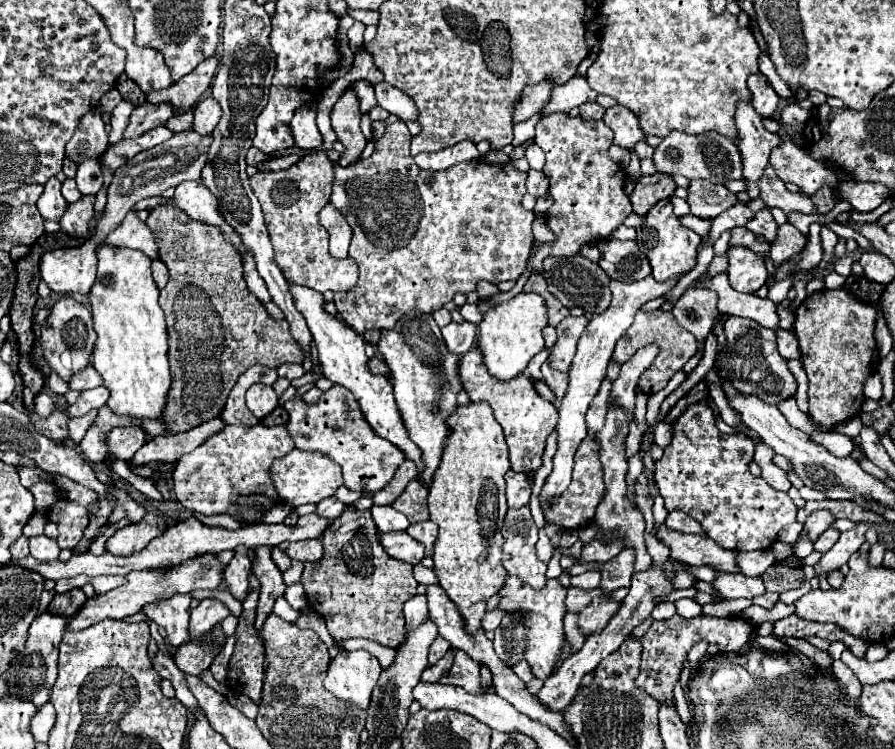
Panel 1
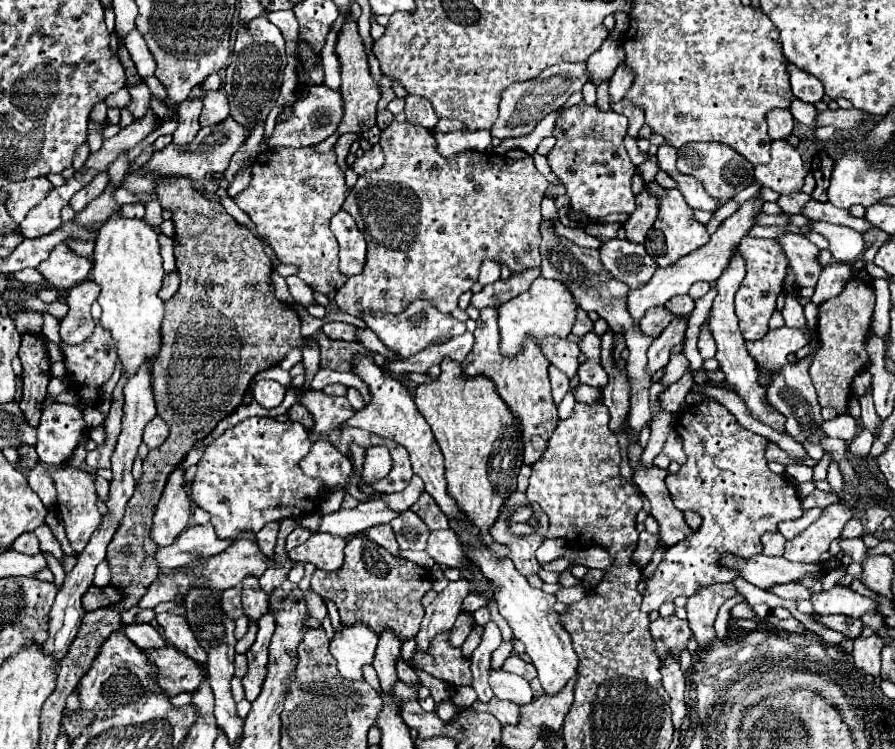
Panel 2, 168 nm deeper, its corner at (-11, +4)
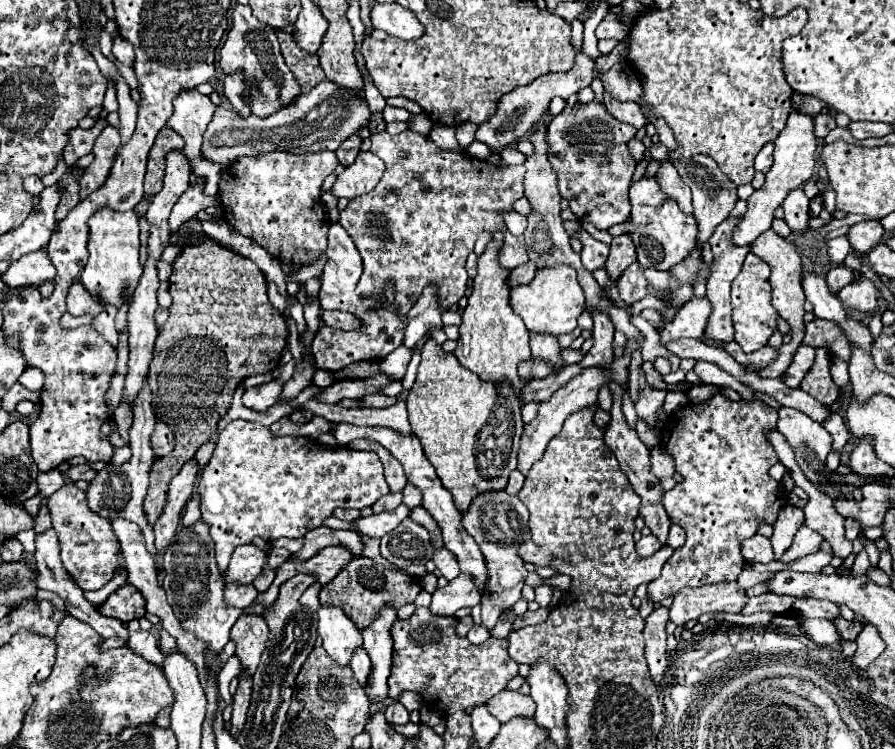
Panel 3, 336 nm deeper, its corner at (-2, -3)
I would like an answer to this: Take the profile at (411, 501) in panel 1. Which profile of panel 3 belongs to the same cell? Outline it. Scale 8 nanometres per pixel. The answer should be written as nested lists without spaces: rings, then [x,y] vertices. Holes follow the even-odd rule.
[[[417,506],[411,510],[411,520],[415,520],[417,524],[425,526],[427,532],[431,534],[431,542],[435,548],[443,548],[443,540],[441,540],[441,528],[437,526],[437,522],[431,518],[431,514],[423,508],[423,506]]]

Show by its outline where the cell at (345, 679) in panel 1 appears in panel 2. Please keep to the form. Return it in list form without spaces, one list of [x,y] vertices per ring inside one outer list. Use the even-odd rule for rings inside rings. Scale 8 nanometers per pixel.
[[[354,623],[344,627],[342,633],[336,633],[330,643],[330,653],[338,661],[340,675],[348,681],[362,681],[362,669],[364,665],[372,665],[376,645],[378,635],[362,623]]]

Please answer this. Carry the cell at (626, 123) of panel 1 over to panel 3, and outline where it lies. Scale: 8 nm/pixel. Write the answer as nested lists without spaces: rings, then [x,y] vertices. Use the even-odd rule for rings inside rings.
[[[605,92],[605,100],[603,100],[603,104],[605,104],[607,110],[611,112],[611,116],[615,116],[619,122],[631,124],[631,126],[635,126],[637,130],[643,128],[643,126],[647,124],[647,118],[643,116],[643,112],[641,112],[641,108],[639,108],[637,104],[621,102],[621,100],[613,98],[613,96],[609,96],[607,92]]]

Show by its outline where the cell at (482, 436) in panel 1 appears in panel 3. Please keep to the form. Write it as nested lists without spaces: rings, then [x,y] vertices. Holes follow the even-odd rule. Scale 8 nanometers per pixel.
[[[429,336],[421,352],[421,364],[417,370],[415,384],[407,396],[407,412],[411,428],[419,442],[423,444],[425,456],[435,466],[443,486],[453,494],[455,506],[459,510],[467,508],[467,504],[471,504],[471,500],[479,492],[505,488],[509,474],[517,468],[519,436],[523,434],[521,402],[511,382],[503,382],[503,386],[497,386],[495,382],[481,380],[475,372],[463,368],[453,352],[445,352]]]

